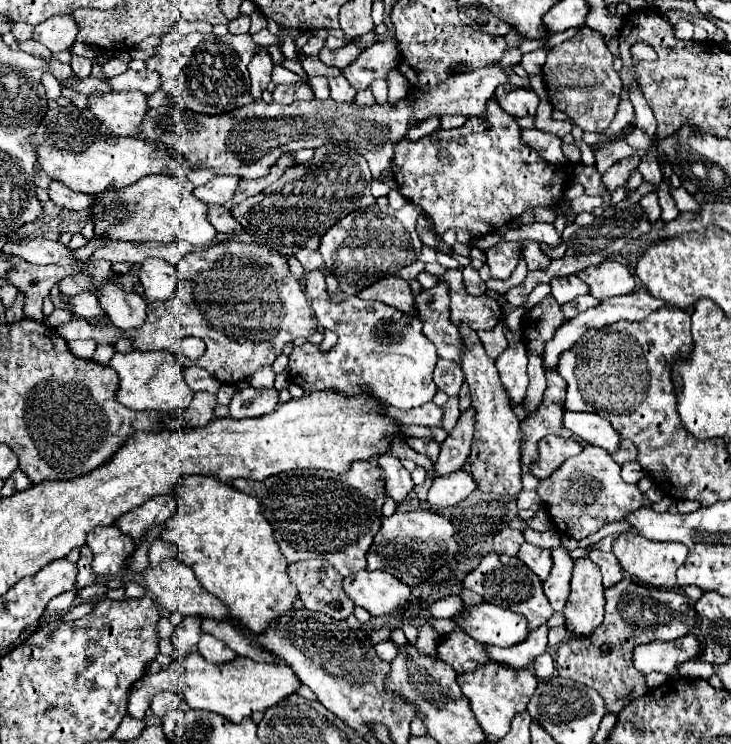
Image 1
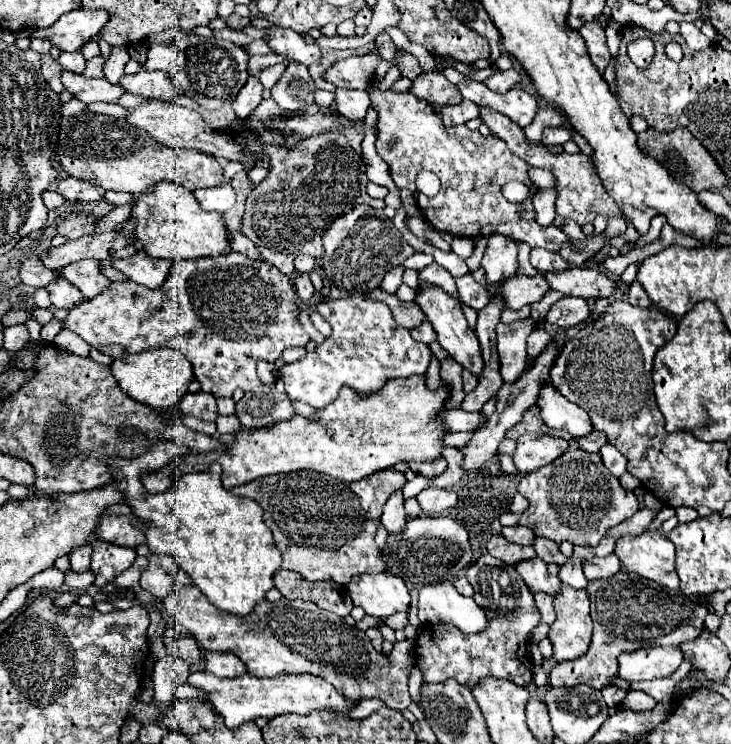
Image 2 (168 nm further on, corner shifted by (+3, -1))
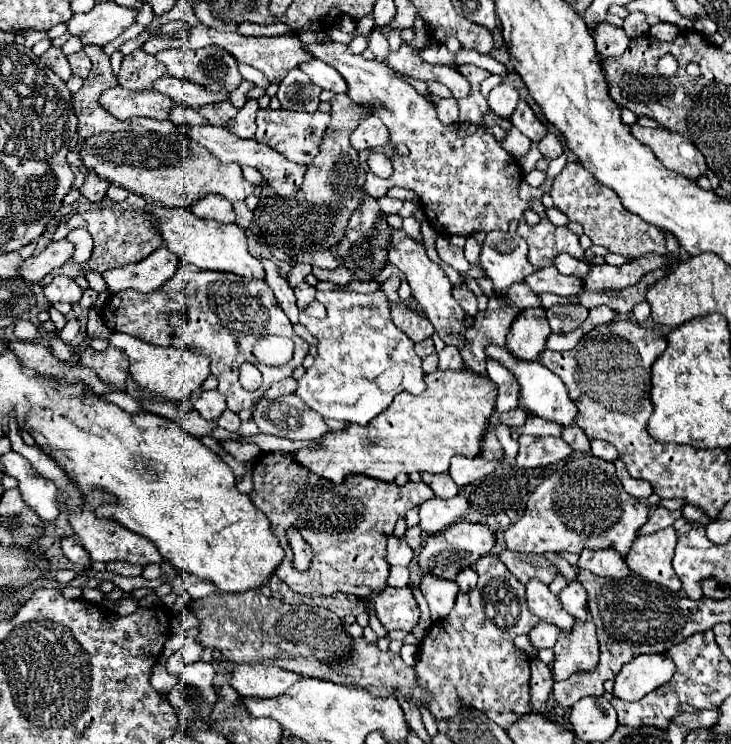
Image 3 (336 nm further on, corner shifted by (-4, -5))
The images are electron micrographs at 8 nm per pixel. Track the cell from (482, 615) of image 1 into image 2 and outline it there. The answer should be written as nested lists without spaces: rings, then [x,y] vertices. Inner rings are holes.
[[[451,582],[429,584],[419,592],[419,620],[421,624],[451,622],[459,630],[471,634],[487,626],[485,612],[473,598],[465,598]]]

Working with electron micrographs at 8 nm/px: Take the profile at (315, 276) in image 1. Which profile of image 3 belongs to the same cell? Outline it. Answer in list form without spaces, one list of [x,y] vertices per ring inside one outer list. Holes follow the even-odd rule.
[[[302,282],[302,284],[298,284],[294,288],[294,292],[296,292],[296,298],[298,298],[298,308],[304,310],[314,300],[314,296],[316,296],[318,290],[314,286],[310,286],[308,282]]]

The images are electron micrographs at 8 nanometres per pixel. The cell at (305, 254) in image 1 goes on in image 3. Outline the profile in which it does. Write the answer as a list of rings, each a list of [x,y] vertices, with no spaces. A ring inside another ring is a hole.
[[[296,264],[296,266],[292,266],[292,270],[288,274],[290,286],[296,286],[298,282],[302,282],[310,272],[312,272],[312,266],[310,264]]]

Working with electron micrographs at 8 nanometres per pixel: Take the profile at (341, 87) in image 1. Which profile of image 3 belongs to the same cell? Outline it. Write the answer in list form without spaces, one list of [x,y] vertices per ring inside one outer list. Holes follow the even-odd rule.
[[[374,114],[366,116],[358,122],[358,128],[352,132],[350,142],[352,146],[362,152],[362,150],[372,150],[372,148],[380,148],[388,144],[388,128],[382,124],[382,120],[378,120]]]

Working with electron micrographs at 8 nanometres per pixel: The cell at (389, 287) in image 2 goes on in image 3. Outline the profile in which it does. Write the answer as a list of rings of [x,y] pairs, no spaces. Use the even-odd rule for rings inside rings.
[[[392,276],[392,278],[388,278],[388,280],[382,284],[382,290],[386,292],[386,296],[388,296],[390,302],[400,302],[400,298],[398,298],[398,286],[400,285],[401,280],[398,276]]]

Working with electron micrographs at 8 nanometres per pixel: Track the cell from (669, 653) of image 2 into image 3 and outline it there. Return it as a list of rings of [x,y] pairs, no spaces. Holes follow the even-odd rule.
[[[642,654],[622,666],[612,694],[620,700],[636,702],[666,684],[672,674],[674,662],[666,654]]]

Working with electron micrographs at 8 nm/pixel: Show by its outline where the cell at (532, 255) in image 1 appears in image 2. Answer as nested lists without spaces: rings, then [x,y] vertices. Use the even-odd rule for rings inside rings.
[[[533,248],[531,250],[531,264],[539,272],[555,272],[555,270],[567,270],[569,268],[569,264],[557,252],[549,252],[545,248]]]

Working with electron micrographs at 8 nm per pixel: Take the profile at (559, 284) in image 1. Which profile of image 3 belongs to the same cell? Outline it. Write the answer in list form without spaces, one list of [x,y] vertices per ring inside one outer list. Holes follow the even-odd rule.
[[[488,298],[486,310],[478,312],[474,316],[474,326],[466,332],[466,346],[460,350],[464,358],[464,366],[472,370],[478,376],[486,376],[486,344],[497,343],[500,346],[506,345],[506,334],[510,330],[510,324],[518,316],[518,308],[514,304],[498,304],[498,300]]]

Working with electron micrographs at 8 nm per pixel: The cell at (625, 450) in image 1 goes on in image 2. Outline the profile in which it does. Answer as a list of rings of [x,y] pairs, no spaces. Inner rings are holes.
[[[593,430],[591,434],[587,434],[587,436],[583,436],[583,438],[575,438],[575,442],[577,442],[579,448],[585,450],[585,452],[599,452],[599,448],[601,448],[603,444],[607,444],[607,438],[603,436],[603,432]]]

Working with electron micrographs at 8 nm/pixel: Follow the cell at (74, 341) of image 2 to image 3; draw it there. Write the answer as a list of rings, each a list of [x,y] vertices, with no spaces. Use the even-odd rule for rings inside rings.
[[[70,320],[70,322],[64,326],[64,330],[60,332],[60,338],[62,338],[66,344],[70,344],[70,342],[76,338],[78,330],[80,330],[80,324],[78,324],[76,320]]]

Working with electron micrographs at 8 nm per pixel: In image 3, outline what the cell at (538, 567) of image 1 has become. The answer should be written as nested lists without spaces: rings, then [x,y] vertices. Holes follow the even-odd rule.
[[[530,580],[530,584],[526,584],[526,602],[528,602],[528,608],[540,620],[556,624],[560,630],[572,628],[574,618],[562,608],[558,596],[550,592],[548,584],[542,584],[540,580]]]

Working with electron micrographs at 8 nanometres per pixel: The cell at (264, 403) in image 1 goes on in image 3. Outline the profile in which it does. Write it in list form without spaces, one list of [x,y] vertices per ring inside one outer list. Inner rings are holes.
[[[296,394],[278,400],[262,398],[254,408],[252,420],[260,432],[288,440],[320,440],[328,432],[322,416],[312,408],[306,408]]]

